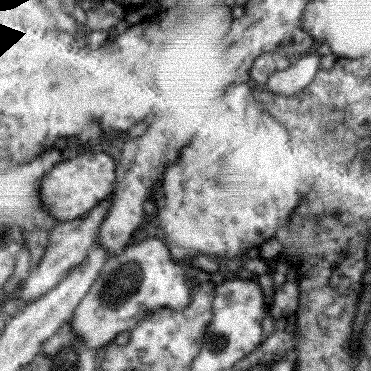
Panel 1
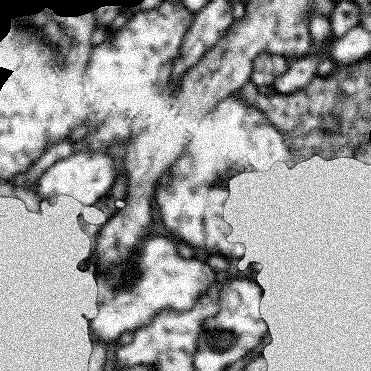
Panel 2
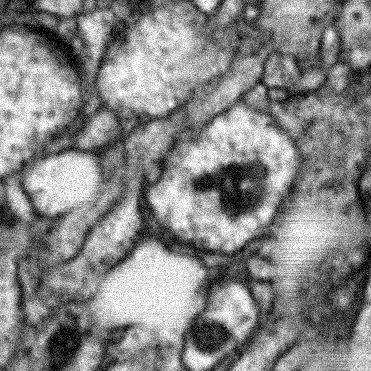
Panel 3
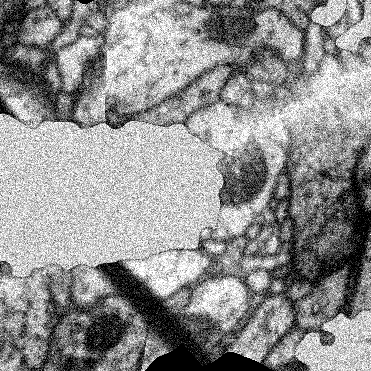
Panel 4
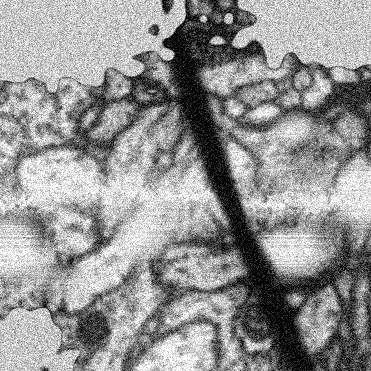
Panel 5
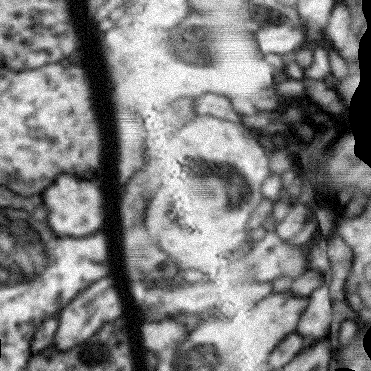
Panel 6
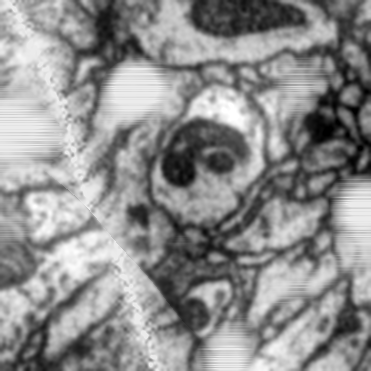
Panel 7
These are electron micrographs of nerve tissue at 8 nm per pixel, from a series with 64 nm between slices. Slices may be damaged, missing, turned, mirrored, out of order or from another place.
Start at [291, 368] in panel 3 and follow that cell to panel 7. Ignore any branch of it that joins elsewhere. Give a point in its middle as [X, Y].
[292, 307]

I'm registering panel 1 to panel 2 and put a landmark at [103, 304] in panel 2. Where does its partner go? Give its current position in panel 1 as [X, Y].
[99, 305]

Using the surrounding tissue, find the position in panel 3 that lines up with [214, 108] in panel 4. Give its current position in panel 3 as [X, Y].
[233, 113]

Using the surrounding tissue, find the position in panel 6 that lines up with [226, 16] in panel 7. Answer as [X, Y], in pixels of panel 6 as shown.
[210, 49]

